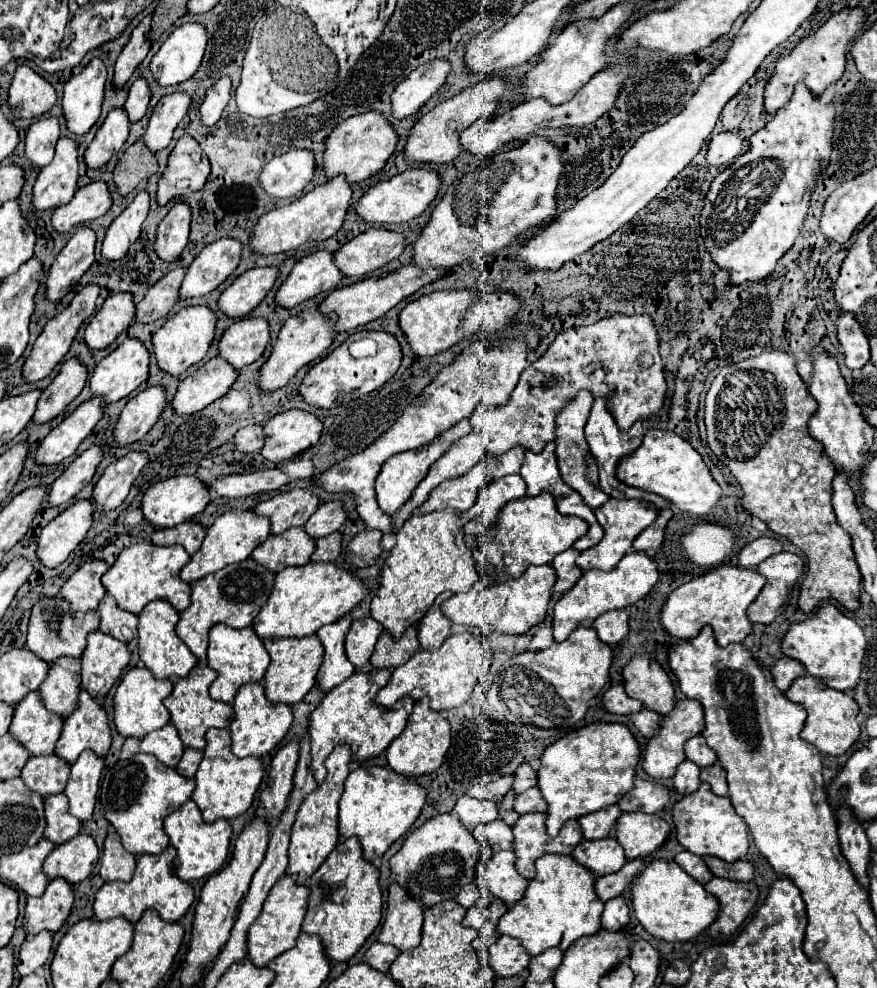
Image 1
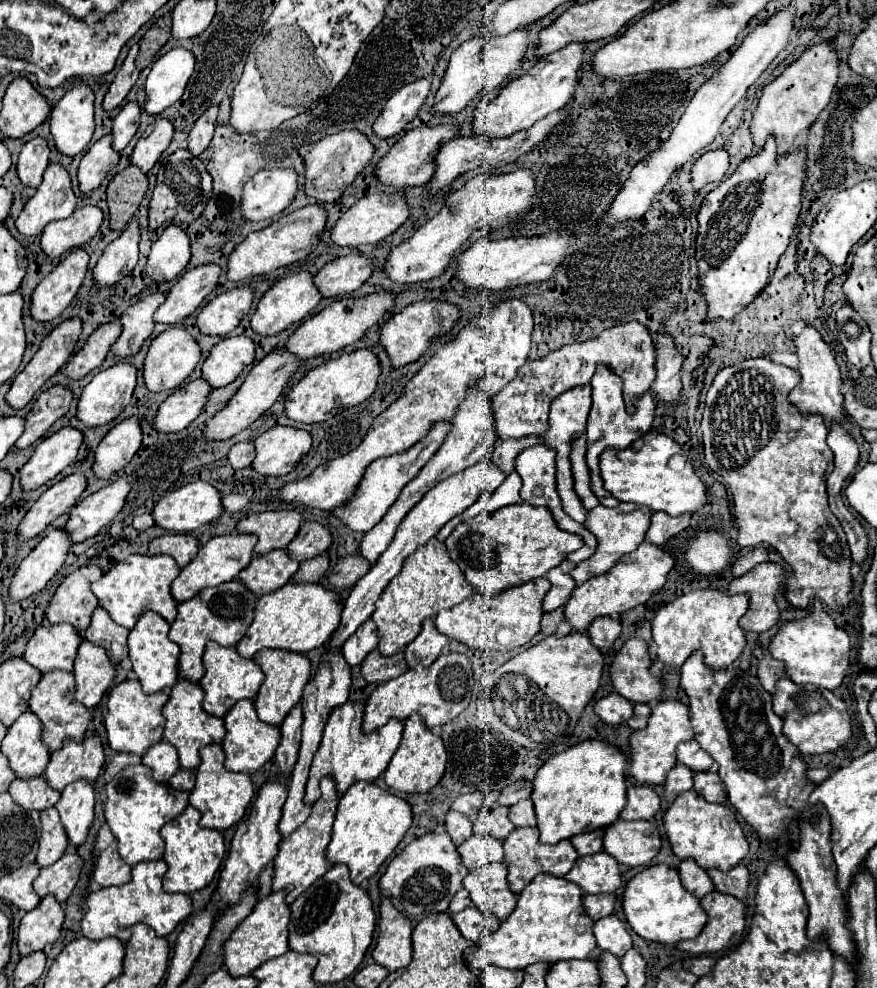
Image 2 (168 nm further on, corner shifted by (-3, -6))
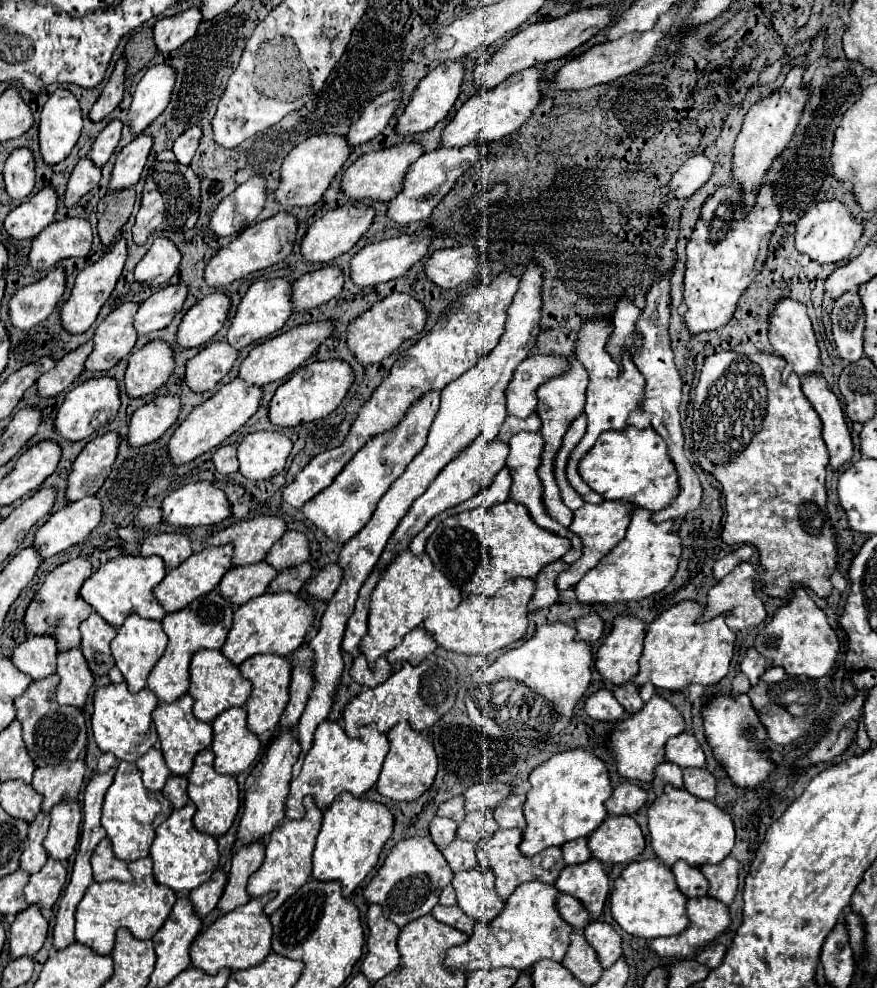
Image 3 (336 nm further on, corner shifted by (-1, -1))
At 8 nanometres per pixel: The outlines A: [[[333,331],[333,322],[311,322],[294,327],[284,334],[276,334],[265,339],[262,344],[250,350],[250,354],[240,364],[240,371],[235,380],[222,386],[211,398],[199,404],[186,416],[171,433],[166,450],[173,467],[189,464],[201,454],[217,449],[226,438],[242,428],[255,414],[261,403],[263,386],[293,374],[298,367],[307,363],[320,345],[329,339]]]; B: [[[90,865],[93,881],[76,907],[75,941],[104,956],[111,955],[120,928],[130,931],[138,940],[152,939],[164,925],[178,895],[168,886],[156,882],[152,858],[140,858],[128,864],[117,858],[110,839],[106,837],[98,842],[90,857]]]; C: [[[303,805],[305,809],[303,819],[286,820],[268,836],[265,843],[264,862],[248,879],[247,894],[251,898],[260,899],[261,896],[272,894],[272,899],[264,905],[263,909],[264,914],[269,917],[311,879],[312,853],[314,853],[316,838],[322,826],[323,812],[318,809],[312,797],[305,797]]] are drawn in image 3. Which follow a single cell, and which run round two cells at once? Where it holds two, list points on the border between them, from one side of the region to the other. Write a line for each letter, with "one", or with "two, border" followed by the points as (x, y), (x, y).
A: two, border (237, 378), (249, 385), (261, 387)
B: two, border (128, 864), (127, 868), (130, 874), (128, 881), (115, 879), (93, 881)
C: one

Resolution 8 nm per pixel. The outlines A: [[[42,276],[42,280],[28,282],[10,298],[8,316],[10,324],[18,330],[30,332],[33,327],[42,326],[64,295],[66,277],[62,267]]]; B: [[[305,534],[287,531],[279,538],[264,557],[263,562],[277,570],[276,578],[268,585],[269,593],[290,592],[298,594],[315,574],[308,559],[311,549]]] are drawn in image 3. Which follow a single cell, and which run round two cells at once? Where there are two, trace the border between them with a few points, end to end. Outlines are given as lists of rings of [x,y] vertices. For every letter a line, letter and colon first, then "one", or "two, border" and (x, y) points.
A: one
B: two, border (307, 561), (286, 567), (279, 573)

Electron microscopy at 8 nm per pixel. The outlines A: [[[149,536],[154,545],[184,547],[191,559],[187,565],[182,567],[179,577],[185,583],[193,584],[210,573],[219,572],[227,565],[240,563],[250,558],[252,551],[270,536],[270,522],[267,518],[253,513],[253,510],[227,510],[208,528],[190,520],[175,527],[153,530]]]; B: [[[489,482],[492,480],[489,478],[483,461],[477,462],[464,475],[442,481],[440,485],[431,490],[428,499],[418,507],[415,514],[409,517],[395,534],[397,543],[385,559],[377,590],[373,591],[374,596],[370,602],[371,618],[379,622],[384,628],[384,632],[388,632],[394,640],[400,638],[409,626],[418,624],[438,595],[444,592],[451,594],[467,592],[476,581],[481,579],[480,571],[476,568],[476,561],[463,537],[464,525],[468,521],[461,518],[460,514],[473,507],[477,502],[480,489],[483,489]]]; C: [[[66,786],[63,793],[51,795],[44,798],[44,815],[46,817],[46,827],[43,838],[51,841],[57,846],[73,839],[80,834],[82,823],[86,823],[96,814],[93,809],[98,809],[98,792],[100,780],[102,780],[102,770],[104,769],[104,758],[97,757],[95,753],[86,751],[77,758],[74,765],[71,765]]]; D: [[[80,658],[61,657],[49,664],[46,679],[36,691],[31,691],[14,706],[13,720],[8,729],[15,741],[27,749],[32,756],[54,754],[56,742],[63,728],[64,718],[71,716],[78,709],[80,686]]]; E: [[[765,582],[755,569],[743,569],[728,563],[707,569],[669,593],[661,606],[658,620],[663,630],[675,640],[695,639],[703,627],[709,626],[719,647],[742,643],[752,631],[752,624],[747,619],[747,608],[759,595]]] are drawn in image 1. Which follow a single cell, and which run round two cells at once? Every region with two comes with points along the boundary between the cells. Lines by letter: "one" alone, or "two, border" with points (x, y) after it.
A: two, border (206, 528), (200, 545), (190, 555)
B: two, border (415, 513), (423, 514), (444, 508), (450, 508), (460, 513)
C: two, border (63, 792), (67, 802), (66, 810), (81, 824)
D: two, border (37, 690), (42, 704), (50, 712), (56, 713), (63, 718)
E: one

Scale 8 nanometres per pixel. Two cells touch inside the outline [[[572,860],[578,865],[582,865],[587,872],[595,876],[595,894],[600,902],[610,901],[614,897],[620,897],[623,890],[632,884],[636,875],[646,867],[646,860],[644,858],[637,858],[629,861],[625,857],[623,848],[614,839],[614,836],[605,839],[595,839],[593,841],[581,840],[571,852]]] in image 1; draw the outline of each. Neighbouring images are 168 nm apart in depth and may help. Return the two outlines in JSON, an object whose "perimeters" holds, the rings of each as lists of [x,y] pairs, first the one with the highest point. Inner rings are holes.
{"perimeters":[[[[613,835],[593,841],[581,840],[581,843],[578,843],[575,850],[571,852],[570,857],[595,878],[617,873],[628,860],[623,848]]],[[[644,858],[627,860],[617,873],[596,877],[594,883],[596,898],[600,899],[600,902],[606,902],[622,896],[623,890],[632,884],[636,875],[646,867],[646,864]]]]}

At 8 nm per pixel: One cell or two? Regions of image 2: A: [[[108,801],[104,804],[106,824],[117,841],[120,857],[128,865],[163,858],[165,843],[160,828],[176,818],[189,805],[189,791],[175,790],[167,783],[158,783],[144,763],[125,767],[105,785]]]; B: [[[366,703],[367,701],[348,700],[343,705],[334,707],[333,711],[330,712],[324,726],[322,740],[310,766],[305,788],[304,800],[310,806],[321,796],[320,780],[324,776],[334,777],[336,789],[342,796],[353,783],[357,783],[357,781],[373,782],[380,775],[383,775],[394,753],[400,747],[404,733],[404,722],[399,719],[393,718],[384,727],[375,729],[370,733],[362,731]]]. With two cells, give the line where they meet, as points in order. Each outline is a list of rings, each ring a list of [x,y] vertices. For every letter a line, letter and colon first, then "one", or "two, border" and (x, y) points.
A: one
B: one

